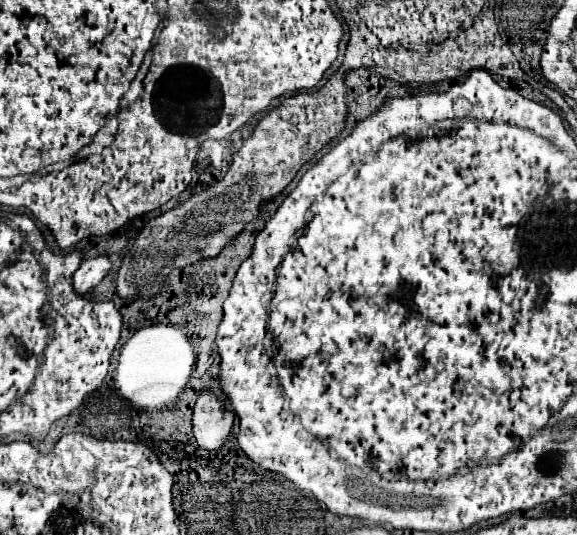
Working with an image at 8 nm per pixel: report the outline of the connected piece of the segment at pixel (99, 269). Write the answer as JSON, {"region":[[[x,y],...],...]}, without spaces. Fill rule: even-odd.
{"region":[[[97,254],[95,258],[87,258],[81,262],[79,270],[73,274],[73,288],[77,292],[91,292],[111,270],[113,262],[107,254]]]}

